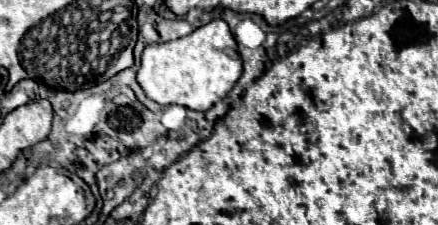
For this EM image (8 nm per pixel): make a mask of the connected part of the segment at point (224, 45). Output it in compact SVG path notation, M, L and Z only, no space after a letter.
M211 20L195 32L161 44L149 44L143 50L137 82L145 96L161 106L179 104L189 110L205 112L217 100L227 96L243 72L237 54L237 42L223 20Z

